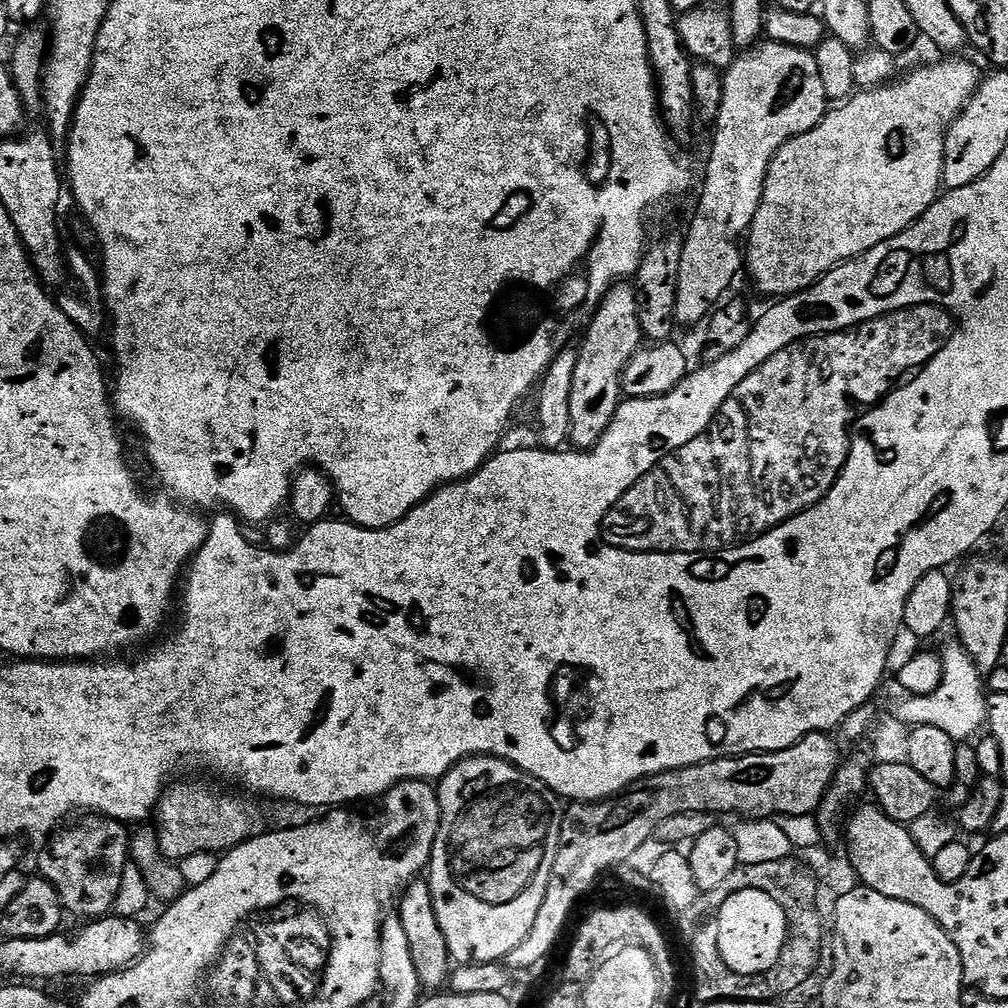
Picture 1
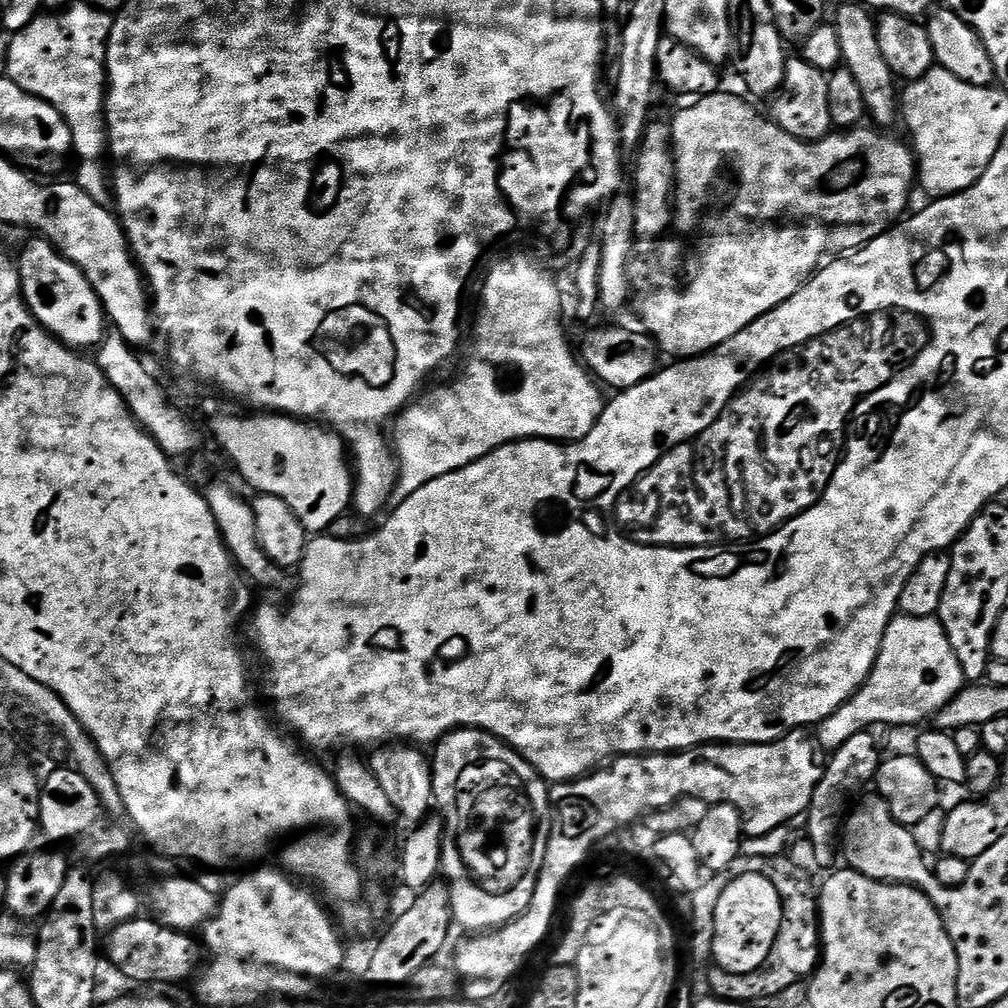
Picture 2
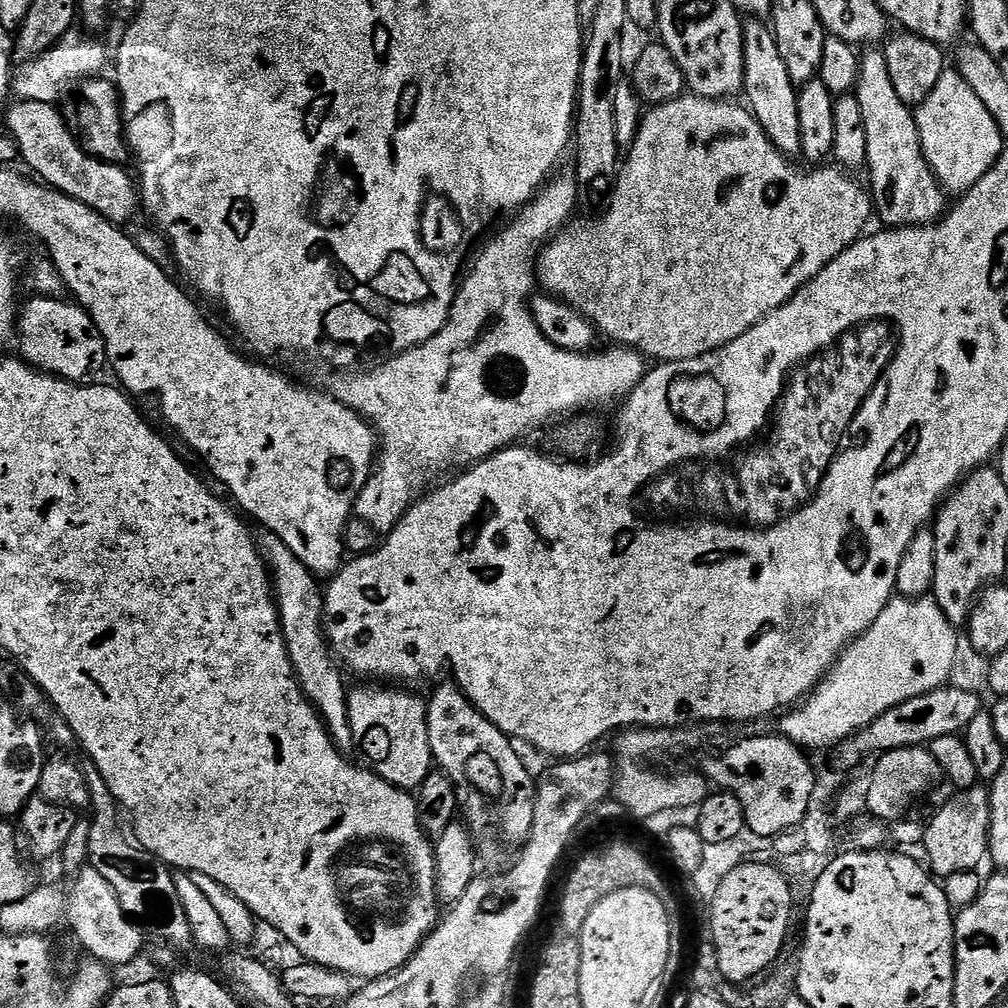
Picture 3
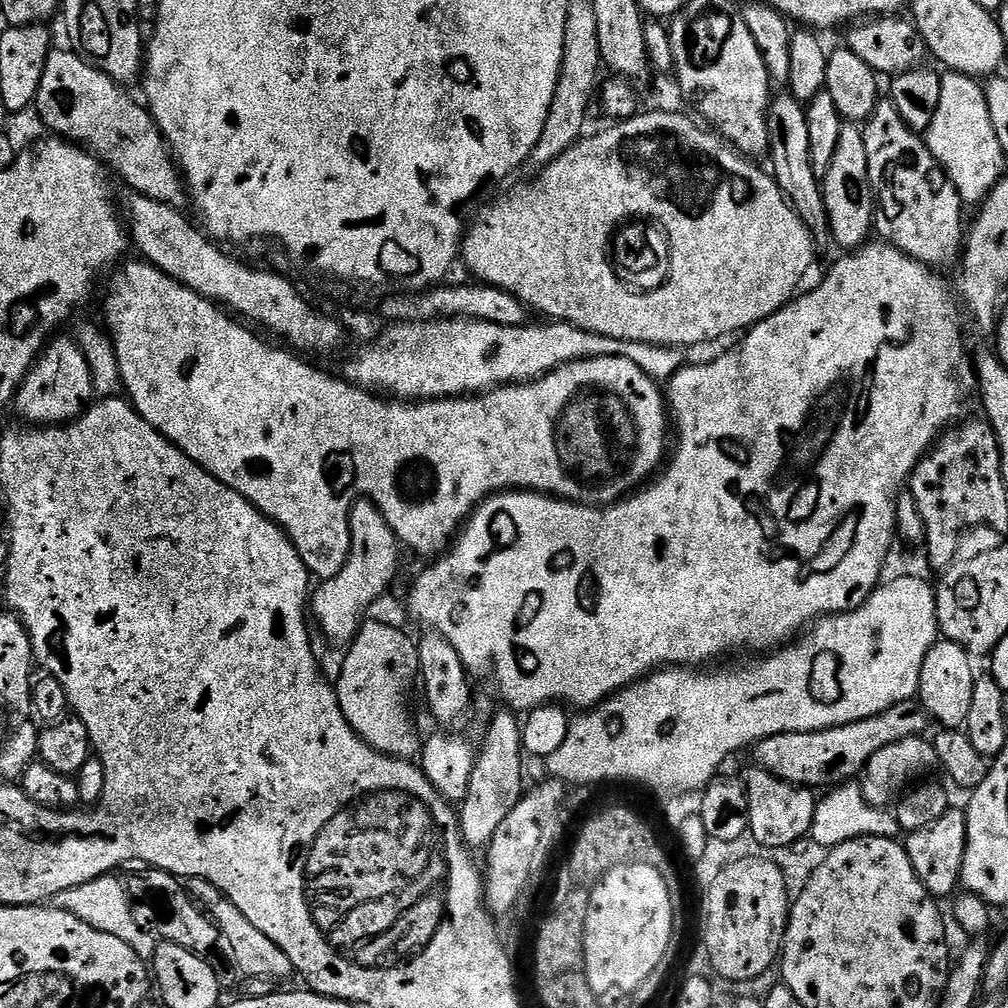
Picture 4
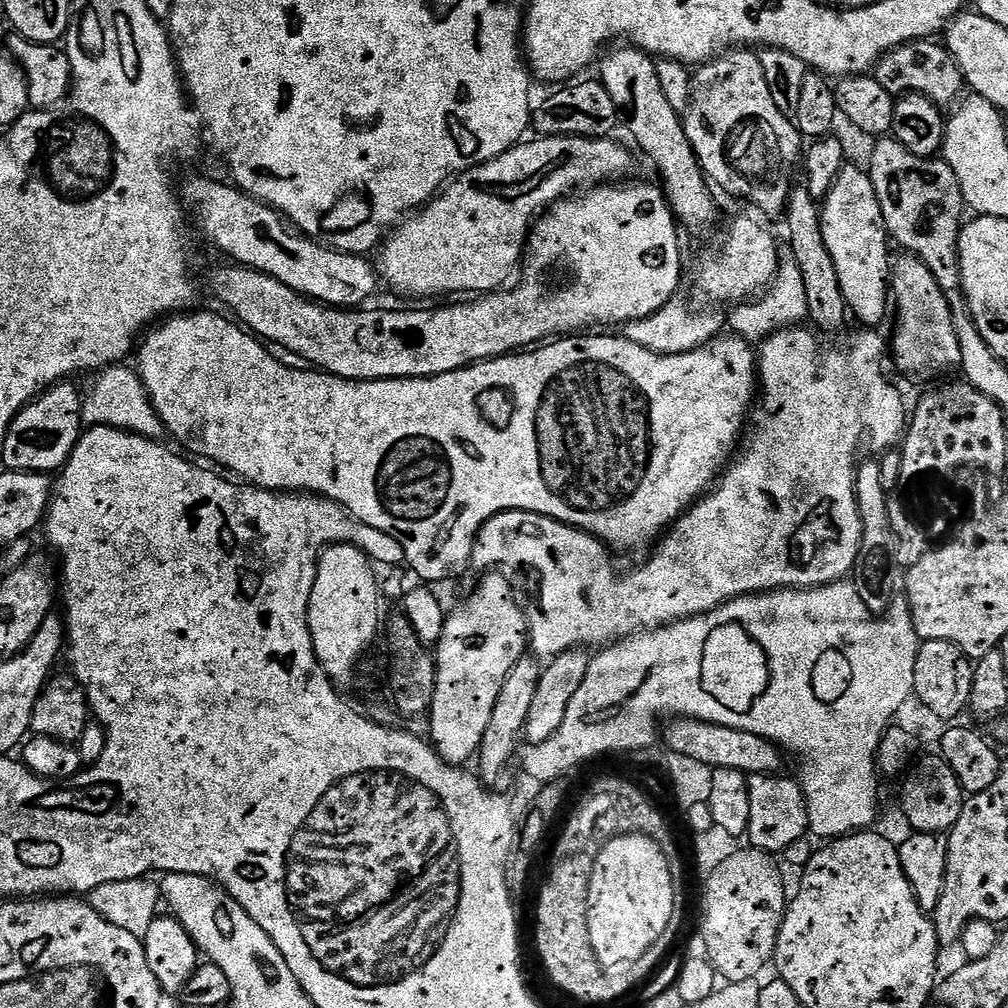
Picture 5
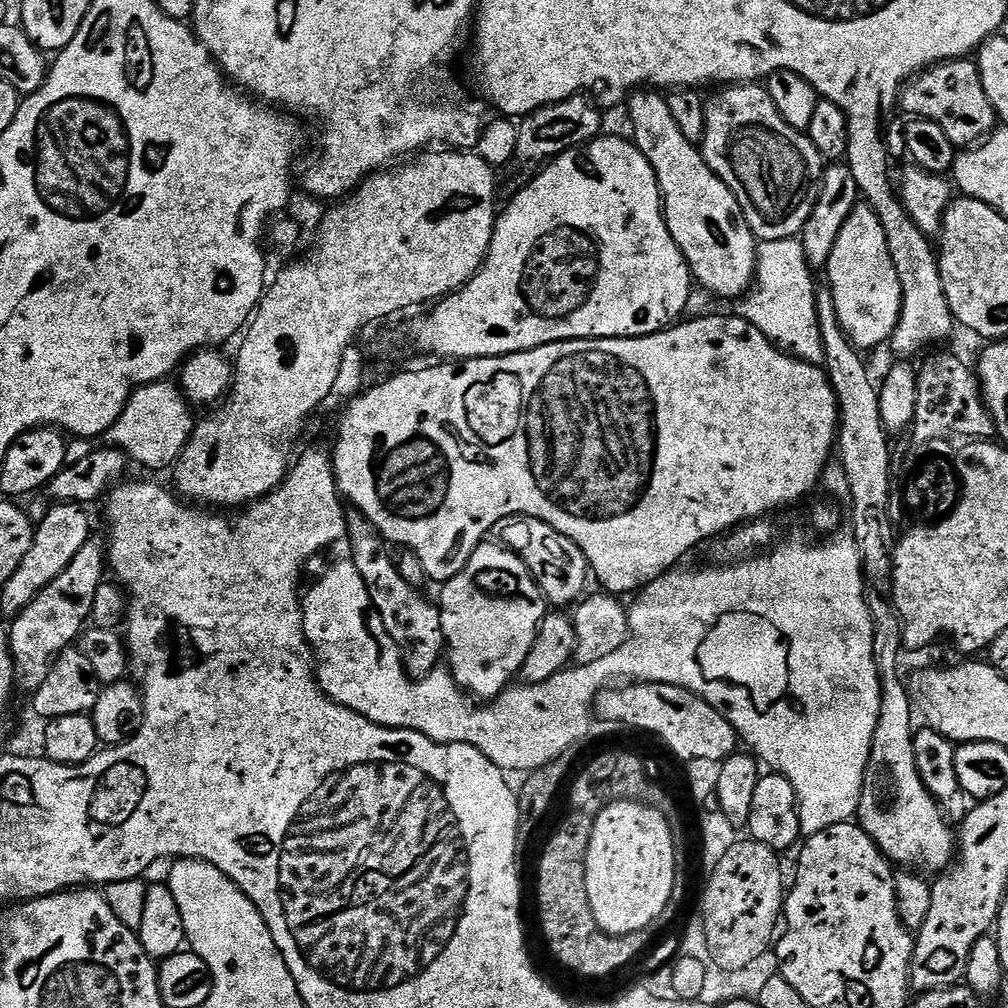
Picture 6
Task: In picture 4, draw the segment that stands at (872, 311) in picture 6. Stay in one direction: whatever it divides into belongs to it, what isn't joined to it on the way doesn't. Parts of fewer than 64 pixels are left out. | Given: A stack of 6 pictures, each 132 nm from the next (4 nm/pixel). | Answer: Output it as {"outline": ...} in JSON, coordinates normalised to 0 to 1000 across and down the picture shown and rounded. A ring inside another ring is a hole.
{"outline":[[[834,122],[831,146],[827,149],[827,157],[823,157],[823,165],[815,177],[815,186],[824,237],[838,242],[841,248],[854,245],[862,237],[861,229],[866,229],[870,205],[863,181],[863,161],[859,157],[859,137],[852,122]]]}

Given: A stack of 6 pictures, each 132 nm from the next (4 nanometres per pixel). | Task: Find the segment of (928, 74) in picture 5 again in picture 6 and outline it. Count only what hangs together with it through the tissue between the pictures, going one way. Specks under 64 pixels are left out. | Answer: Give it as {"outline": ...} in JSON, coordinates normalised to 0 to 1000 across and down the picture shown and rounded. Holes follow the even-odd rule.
{"outline":[[[953,58],[926,63],[901,80],[893,89],[892,110],[905,117],[922,119],[938,132],[938,137],[950,149],[967,145],[989,126],[990,116],[974,85],[972,65],[967,59]]]}

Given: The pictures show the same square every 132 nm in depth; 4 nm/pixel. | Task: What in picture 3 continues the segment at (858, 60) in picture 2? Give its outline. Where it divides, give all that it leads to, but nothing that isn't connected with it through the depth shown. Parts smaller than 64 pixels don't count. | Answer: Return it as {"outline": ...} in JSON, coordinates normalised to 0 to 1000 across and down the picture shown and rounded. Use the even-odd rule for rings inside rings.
{"outline":[[[861,50],[854,55],[847,94],[855,105],[855,117],[859,121],[859,167],[865,170],[863,193],[868,213],[887,226],[929,221],[938,209],[938,191],[917,156],[908,110],[895,101],[887,89],[876,51]]]}

